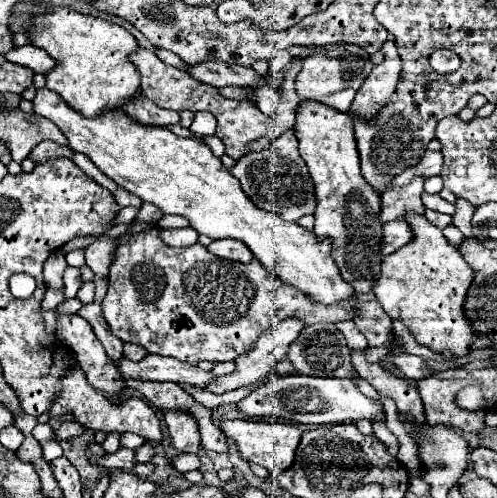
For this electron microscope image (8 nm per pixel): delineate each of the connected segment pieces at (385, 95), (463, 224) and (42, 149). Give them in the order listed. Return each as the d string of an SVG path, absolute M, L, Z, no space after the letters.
M388 39L380 51L384 53L384 61L372 69L366 83L362 83L362 91L358 91L350 107L350 113L364 121L372 121L378 117L380 109L396 91L396 83L400 79L402 61L398 57L394 39Z
M464 199L456 201L456 211L452 215L452 225L456 225L466 237L472 235L472 225L470 225L472 213L474 213L474 205L472 203L468 203Z
M44 141L44 143L40 143L38 147L34 147L30 159L32 159L34 163L44 163L44 161L50 159L50 157L70 157L72 153L74 153L74 151L72 151L70 147L62 147L62 145L58 145L58 143L54 143L54 141Z

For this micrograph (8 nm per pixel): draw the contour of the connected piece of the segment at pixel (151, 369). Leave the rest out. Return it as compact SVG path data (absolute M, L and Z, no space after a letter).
M148 355L140 363L132 363L128 359L122 359L122 363L116 363L124 379L148 379L148 381L174 381L174 383L192 383L198 387L208 387L218 379L210 371L202 371L196 365L182 363L172 357L160 357L160 355Z

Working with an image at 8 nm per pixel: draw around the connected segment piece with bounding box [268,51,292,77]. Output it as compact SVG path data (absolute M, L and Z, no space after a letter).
M278 51L278 53L270 59L270 71L268 71L268 75L272 77L272 75L284 71L284 67L290 63L290 59L292 59L292 57L290 57L288 51Z

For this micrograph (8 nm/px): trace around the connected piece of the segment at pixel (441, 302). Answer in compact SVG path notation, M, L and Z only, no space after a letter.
M406 213L406 221L414 231L414 239L382 259L382 273L374 281L372 291L390 319L400 319L414 339L432 351L452 351L454 357L466 357L468 345L478 337L464 315L466 291L472 283L472 267L446 241L442 231L426 221L424 215Z

